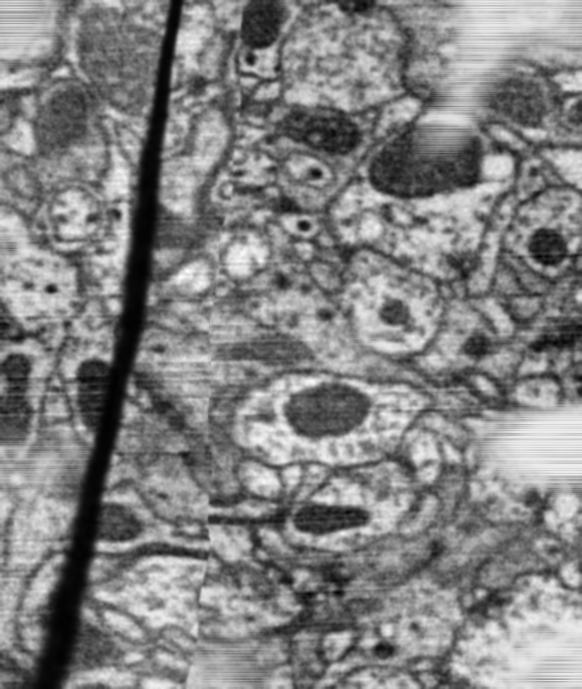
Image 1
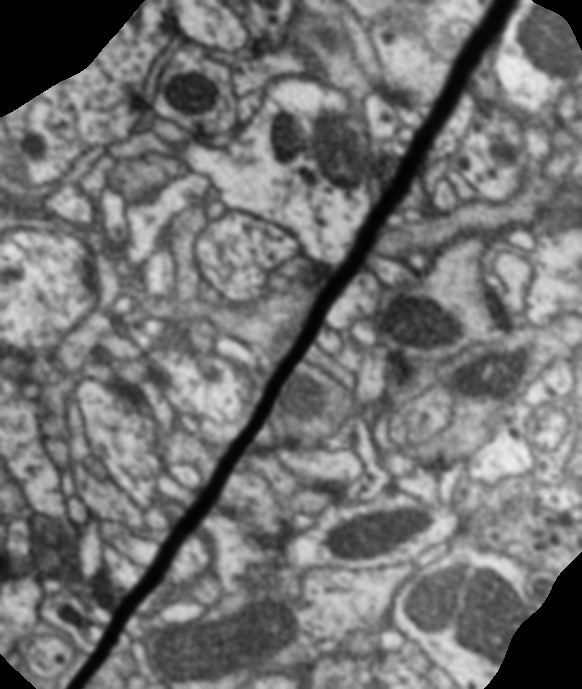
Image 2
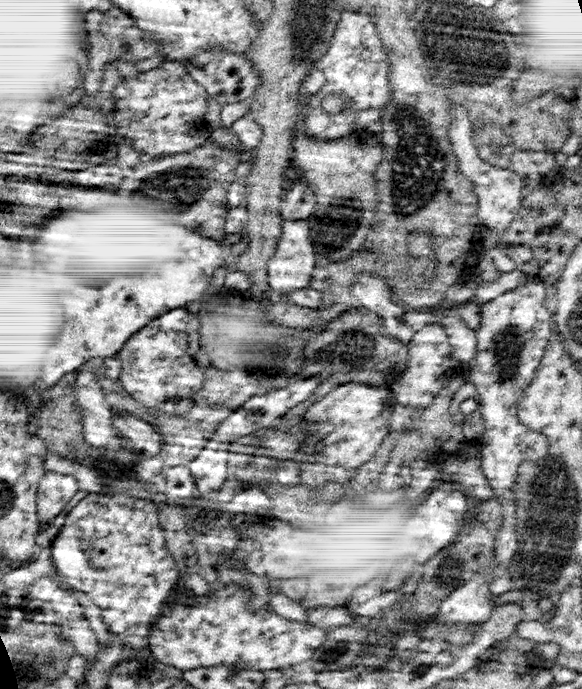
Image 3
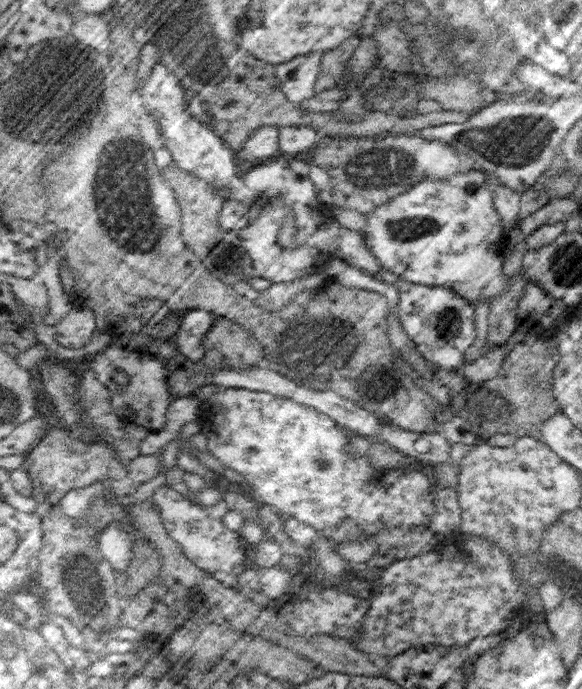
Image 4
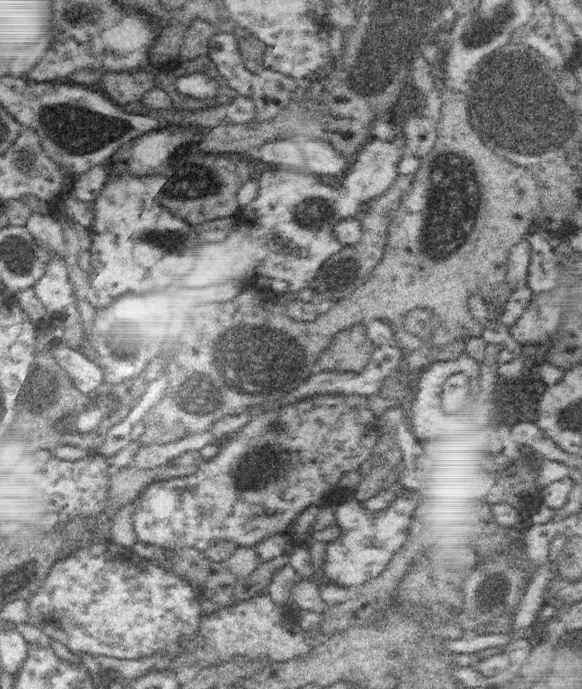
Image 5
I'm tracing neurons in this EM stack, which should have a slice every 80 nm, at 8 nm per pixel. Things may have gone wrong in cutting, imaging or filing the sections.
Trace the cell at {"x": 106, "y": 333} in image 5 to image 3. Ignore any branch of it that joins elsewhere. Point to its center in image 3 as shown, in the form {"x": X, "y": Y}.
{"x": 156, "y": 368}

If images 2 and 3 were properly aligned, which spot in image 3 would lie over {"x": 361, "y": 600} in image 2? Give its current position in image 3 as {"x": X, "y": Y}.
{"x": 562, "y": 384}

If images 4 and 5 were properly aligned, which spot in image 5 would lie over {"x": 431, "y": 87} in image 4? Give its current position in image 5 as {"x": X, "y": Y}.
{"x": 157, "y": 76}

